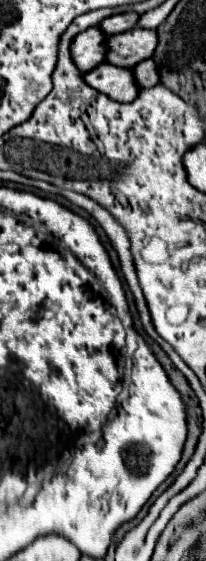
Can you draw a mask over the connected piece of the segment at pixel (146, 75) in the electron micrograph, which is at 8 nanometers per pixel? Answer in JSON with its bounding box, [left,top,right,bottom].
[134,58,160,88]

